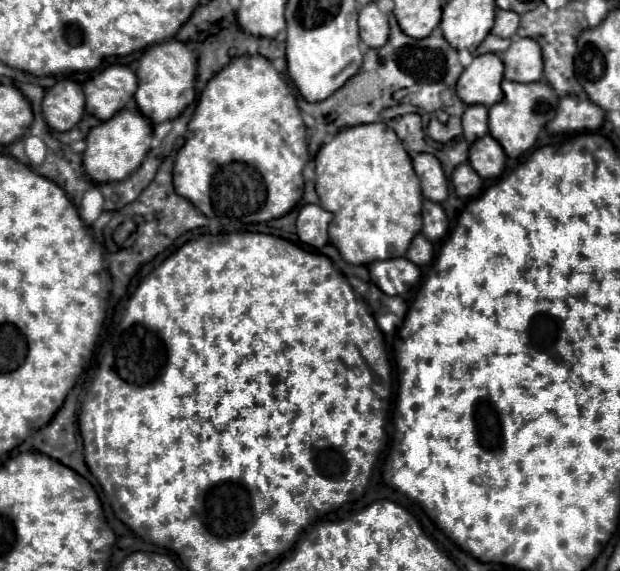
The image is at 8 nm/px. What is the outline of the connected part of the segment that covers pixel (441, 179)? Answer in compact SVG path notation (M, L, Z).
M418 153L414 159L414 171L422 183L422 195L430 201L442 203L448 197L448 181L440 161L430 153Z

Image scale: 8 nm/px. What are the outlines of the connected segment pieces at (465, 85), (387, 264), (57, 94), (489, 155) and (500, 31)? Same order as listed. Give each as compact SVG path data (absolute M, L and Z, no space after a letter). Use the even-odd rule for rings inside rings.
M484 53L474 57L474 61L464 69L458 79L456 93L466 105L494 105L502 99L502 81L504 65L498 55Z
M406 257L374 261L368 265L370 281L376 283L386 295L406 295L420 281L420 267Z
M72 79L58 81L52 89L46 91L42 113L54 131L74 129L84 113L82 85Z
M486 135L470 145L468 161L482 179L492 179L502 173L506 155L504 155L502 147L498 145L498 141L494 141L494 137Z
M498 9L496 11L496 23L492 27L492 33L498 35L498 37L514 37L516 35L516 29L518 29L518 21L520 21L520 15L518 13Z

